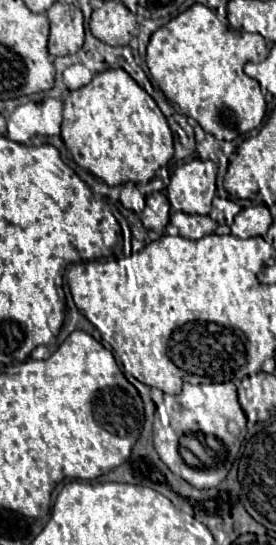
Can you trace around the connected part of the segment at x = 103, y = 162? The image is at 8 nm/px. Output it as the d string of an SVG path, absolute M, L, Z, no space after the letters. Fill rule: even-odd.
M120 68L96 74L90 84L64 98L60 136L74 162L102 178L108 186L120 186L126 182L146 184L174 154L172 132L164 114L150 94Z

